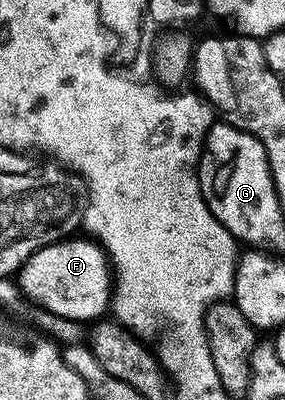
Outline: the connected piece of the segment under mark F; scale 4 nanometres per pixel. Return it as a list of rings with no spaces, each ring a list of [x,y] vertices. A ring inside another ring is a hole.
[[[64,239],[55,241],[37,250],[24,263],[17,274],[17,282],[22,289],[22,294],[31,299],[42,311],[49,312],[52,318],[64,317],[67,321],[91,321],[95,323],[108,312],[113,296],[113,266],[109,260],[106,249],[95,239],[75,241]]]

